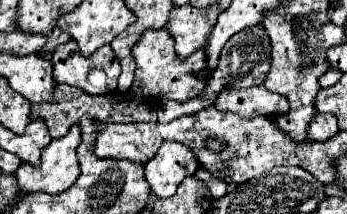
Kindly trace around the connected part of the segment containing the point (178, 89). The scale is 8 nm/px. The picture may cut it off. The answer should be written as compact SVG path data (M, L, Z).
M149 29L143 33L143 39L133 47L133 57L141 59L141 67L137 67L135 71L135 81L133 87L129 89L129 97L137 99L149 107L161 107L167 101L175 99L175 101L185 101L185 99L193 99L195 95L199 95L205 87L205 79L199 79L195 73L205 69L205 53L203 51L195 51L189 57L181 59L175 53L175 41L173 35L167 29Z

